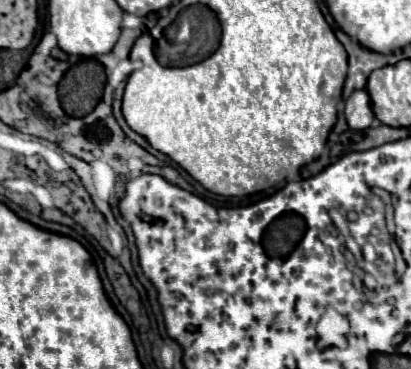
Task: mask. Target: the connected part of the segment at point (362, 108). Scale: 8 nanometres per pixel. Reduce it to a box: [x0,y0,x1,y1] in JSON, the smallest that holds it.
[344,89,374,129]

